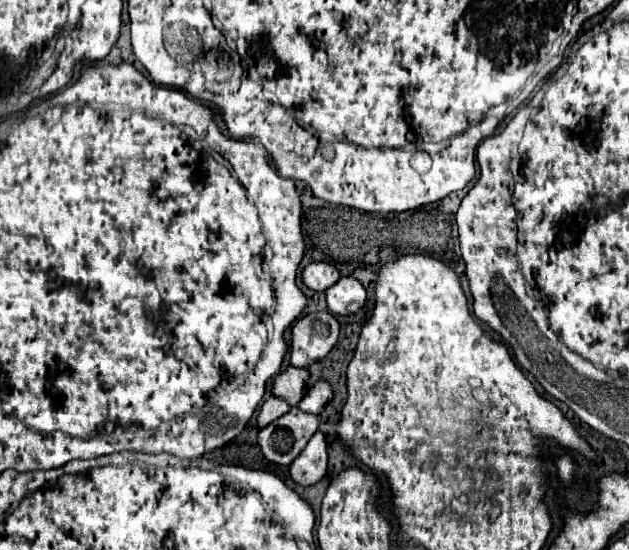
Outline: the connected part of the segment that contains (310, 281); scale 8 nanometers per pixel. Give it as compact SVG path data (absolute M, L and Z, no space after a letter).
M310 263L302 271L302 283L316 293L324 293L330 285L336 283L338 277L340 271L330 263Z

